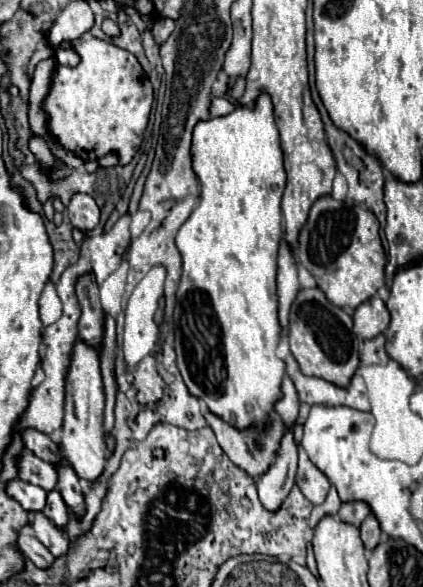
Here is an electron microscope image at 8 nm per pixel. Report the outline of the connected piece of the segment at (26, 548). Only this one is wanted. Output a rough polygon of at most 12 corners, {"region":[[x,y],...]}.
{"region":[[29,532],[17,536],[17,546],[39,568],[49,568],[53,554]]}

